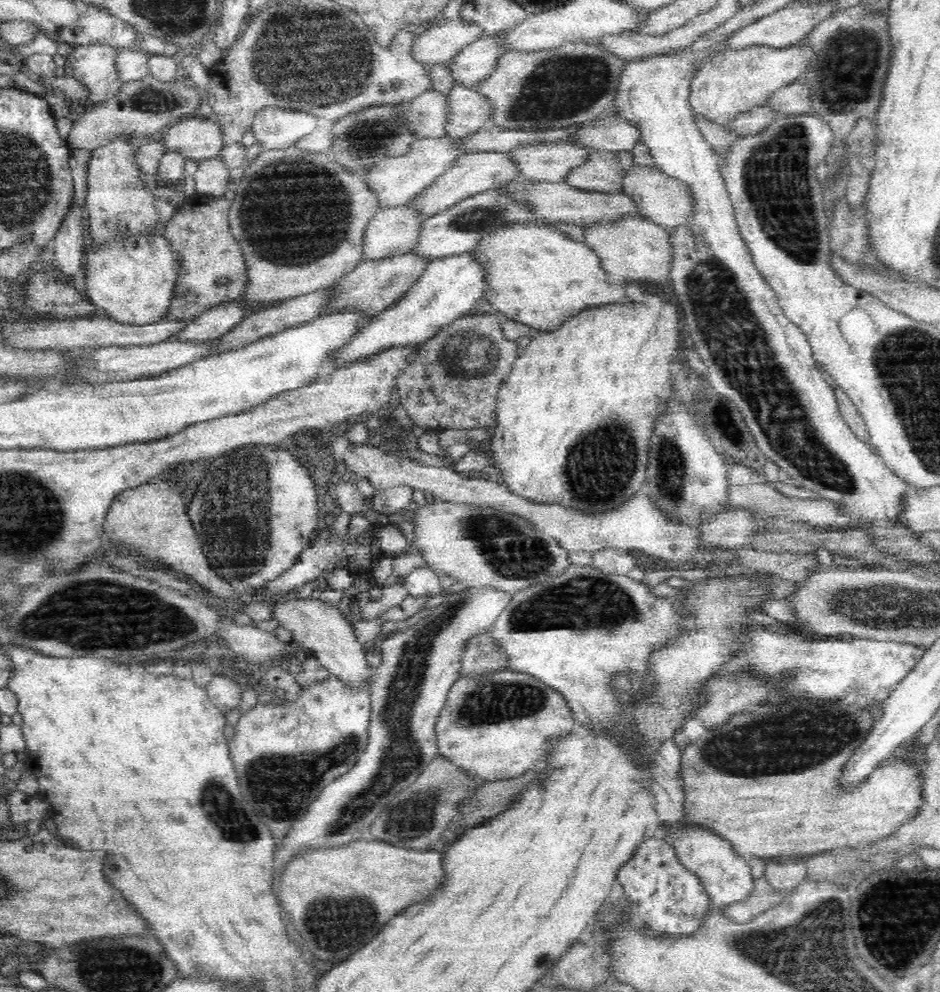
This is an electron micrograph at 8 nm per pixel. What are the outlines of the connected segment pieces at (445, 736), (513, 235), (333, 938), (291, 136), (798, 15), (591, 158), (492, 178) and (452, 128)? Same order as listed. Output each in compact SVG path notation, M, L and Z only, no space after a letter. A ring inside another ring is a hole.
M502 668L490 674L462 674L446 694L434 736L438 754L480 782L516 778L546 758L546 742L578 725L566 699L530 675Z
M537 219L528 221L514 225L506 223L500 226L499 230L482 234L482 238L478 238L478 244L468 250L472 259L482 267L482 296L492 312L501 312L510 320L546 332L558 328L566 318L578 314L586 306L602 306L608 302L629 298L624 287L628 282L620 276L606 272L586 243L571 240L556 226L550 226Z
M369 837L354 838L342 846L334 848L308 848L300 854L294 854L277 872L272 882L272 890L279 900L282 915L290 916L290 922L296 930L300 930L304 944L322 962L341 963L348 954L356 952L356 946L364 946L370 942L386 926L390 918L394 918L406 906L414 902L426 900L442 880L442 852L432 850L419 851L399 846L392 846L384 841Z
M266 107L255 114L251 127L256 142L260 142L261 150L287 149L296 145L304 135L316 130L316 118L312 114L292 109Z
M791 1L785 8L760 18L757 22L737 30L728 38L725 48L742 48L742 46L770 46L775 49L796 45L814 26L828 19L833 14L833 4L803 4L802 1Z
M594 151L588 154L588 160L572 168L564 182L583 191L618 192L620 178L626 170L635 164L631 151Z
M479 152L472 154L460 155L454 164L442 172L442 176L438 176L428 188L424 188L420 194L416 194L414 198L410 198L406 205L418 215L421 223L428 218L432 218L435 214L458 204L463 198L474 196L474 194L482 192L491 192L491 189L502 182L510 182L517 180L518 169L512 163L512 159L506 153L497 152Z
M456 83L446 95L444 135L464 138L490 123L490 105L476 88L464 88Z

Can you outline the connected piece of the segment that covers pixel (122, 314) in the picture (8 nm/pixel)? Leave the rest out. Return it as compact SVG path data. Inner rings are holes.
M160 233L119 237L94 242L94 246L84 250L83 272L87 295L102 308L105 315L118 322L129 325L157 323L168 310L174 280L178 278L176 255Z

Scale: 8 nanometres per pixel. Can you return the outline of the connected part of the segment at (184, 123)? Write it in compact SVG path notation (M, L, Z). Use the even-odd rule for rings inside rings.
M188 116L152 139L164 142L166 153L180 153L193 161L218 157L223 146L222 133L214 117Z

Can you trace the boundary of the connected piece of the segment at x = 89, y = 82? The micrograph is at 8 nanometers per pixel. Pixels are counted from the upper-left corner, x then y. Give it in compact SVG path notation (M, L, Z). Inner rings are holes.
M106 43L77 45L70 66L73 75L93 92L91 104L113 98L123 86L114 67L118 49Z

